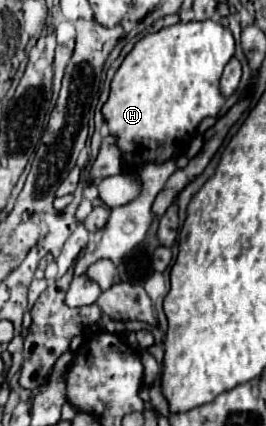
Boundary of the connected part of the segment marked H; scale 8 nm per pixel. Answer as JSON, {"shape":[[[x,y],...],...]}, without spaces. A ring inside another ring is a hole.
{"shape":[[[212,19],[176,23],[172,27],[164,27],[158,33],[146,35],[134,45],[134,49],[126,55],[120,69],[116,71],[110,85],[110,97],[102,107],[108,129],[112,135],[116,135],[118,147],[122,149],[124,171],[130,171],[130,167],[142,161],[160,163],[170,157],[178,157],[186,151],[188,143],[196,133],[198,123],[204,117],[216,117],[226,101],[218,89],[218,81],[226,63],[232,57],[234,57],[234,37],[230,29]]]}

